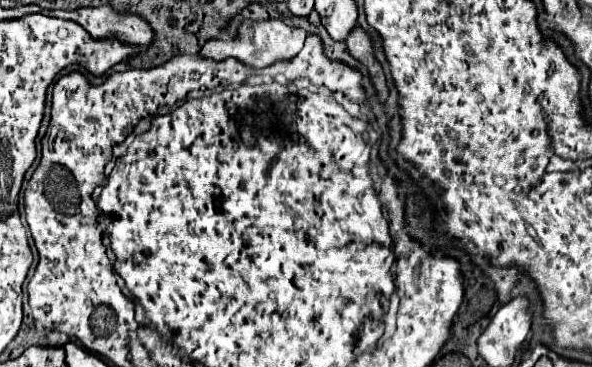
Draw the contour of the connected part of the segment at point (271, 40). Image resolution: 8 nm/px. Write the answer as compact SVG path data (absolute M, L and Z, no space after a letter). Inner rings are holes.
M275 19L275 21L255 21L255 23L243 21L241 27L239 27L239 37L233 37L229 41L223 41L223 39L207 41L203 45L203 49L199 51L199 55L205 57L205 59L215 59L215 61L225 61L229 57L235 57L243 65L263 69L263 67L269 67L277 61L289 61L293 55L297 55L303 49L305 37L307 35L305 35L303 29L287 27L287 23L283 23L279 19Z

